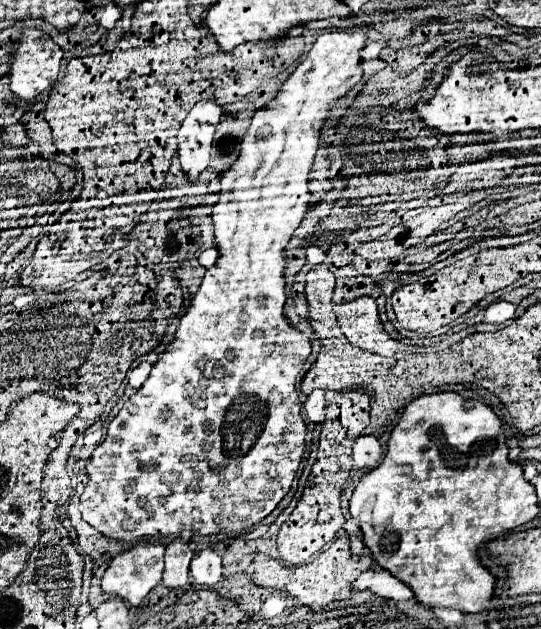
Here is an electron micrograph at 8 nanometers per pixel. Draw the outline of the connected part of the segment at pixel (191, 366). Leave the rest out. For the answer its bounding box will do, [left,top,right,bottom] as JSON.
[81,33,365,541]

